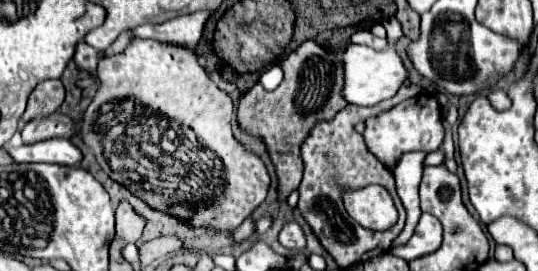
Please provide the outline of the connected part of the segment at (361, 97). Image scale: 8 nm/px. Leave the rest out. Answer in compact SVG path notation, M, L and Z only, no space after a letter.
M396 17L387 18L382 21L387 31L388 48L385 50L373 50L369 46L349 44L343 52L343 64L345 64L345 90L343 96L349 104L357 106L375 106L387 98L393 98L397 90L403 86L403 82L409 78L409 70L405 68L401 56L395 50L395 44L399 38L403 38L403 28Z

